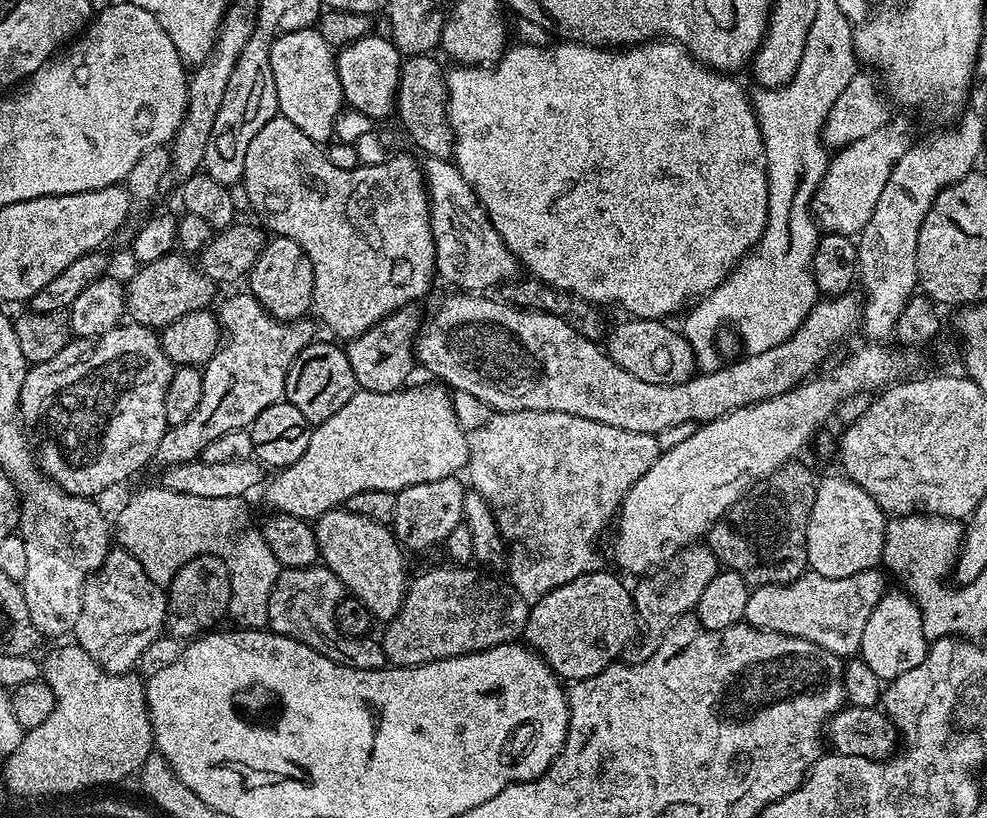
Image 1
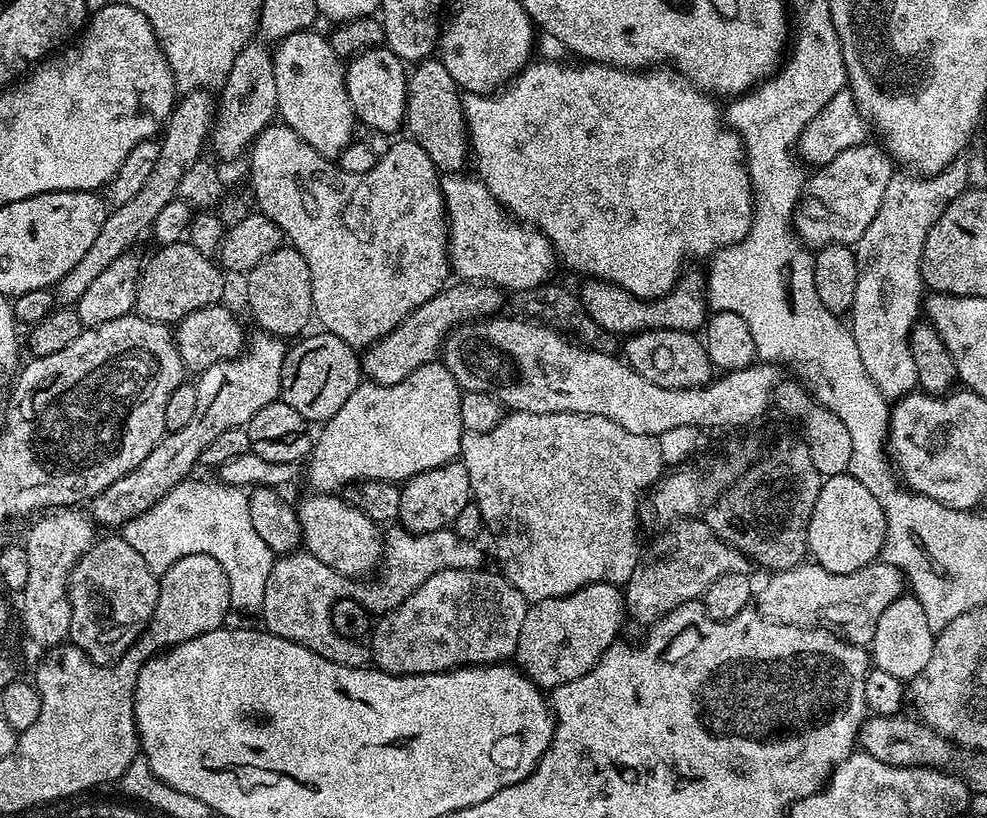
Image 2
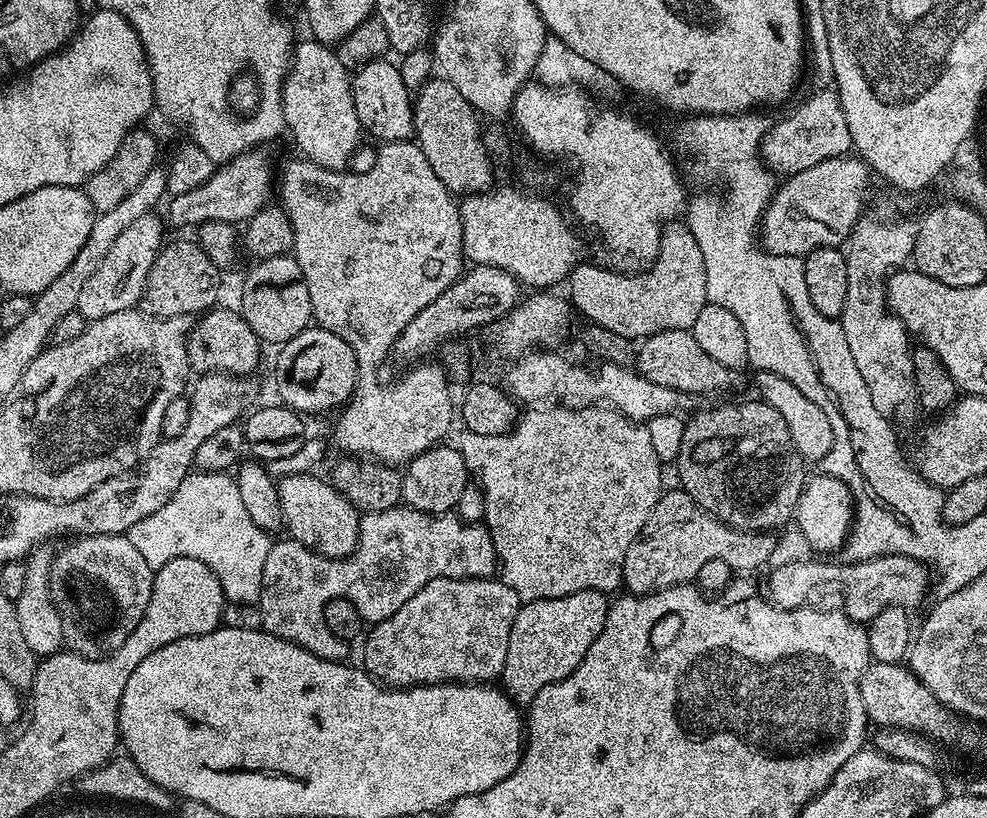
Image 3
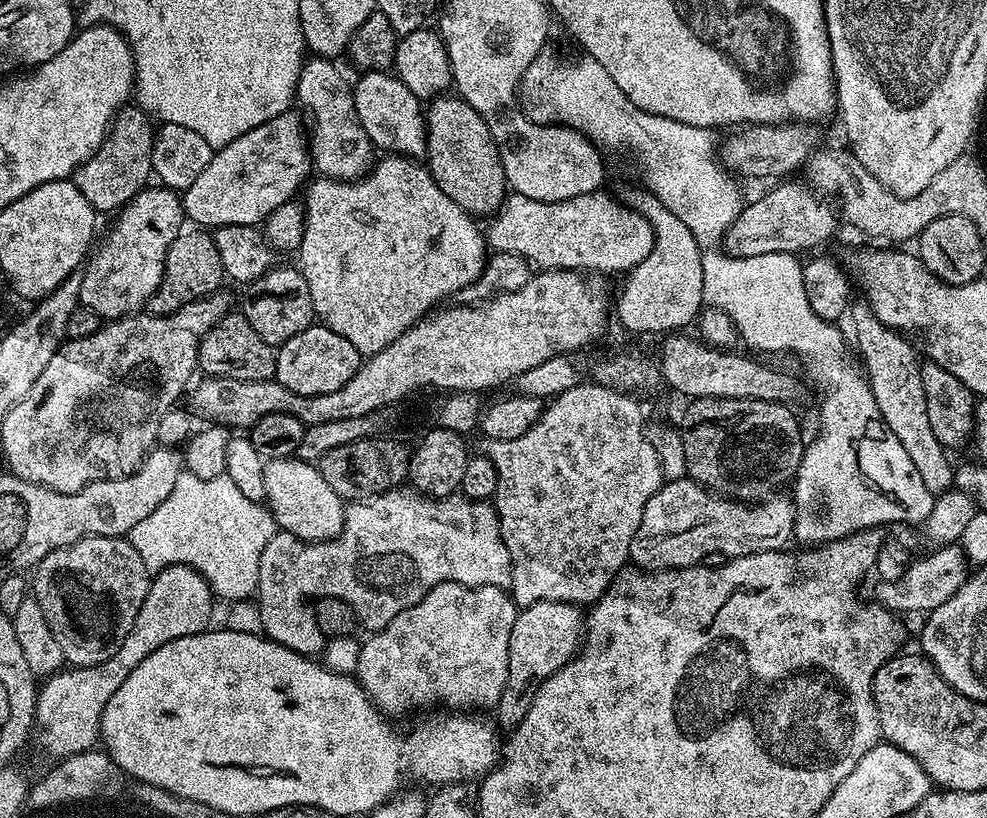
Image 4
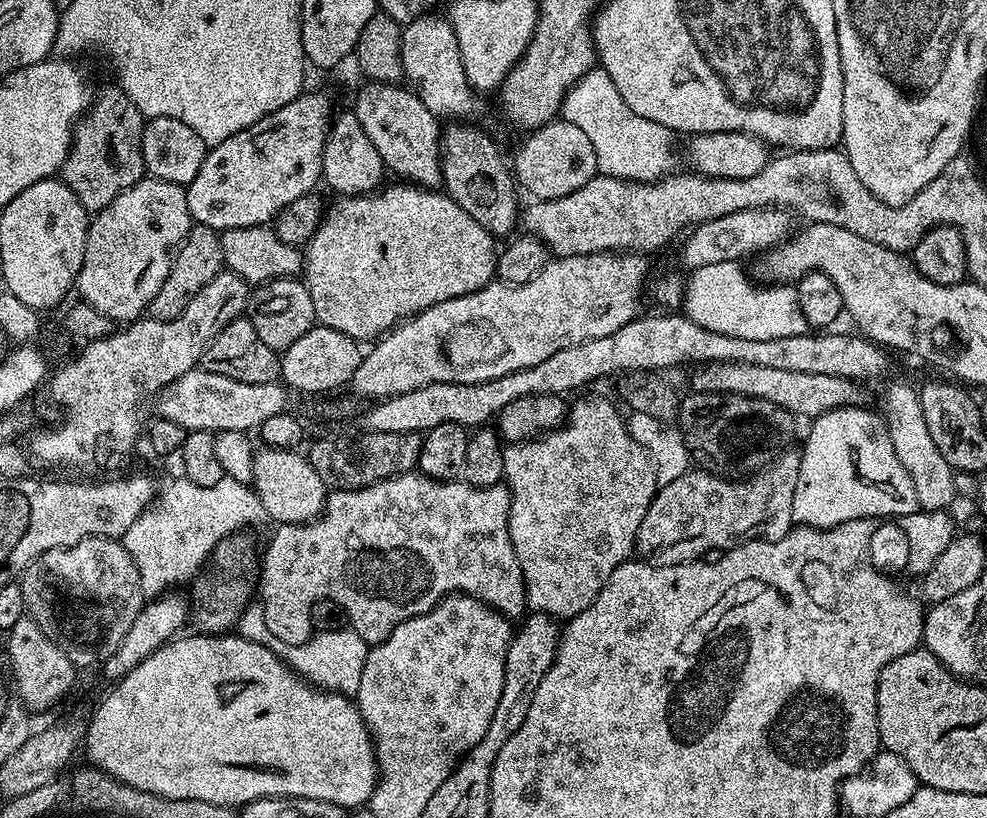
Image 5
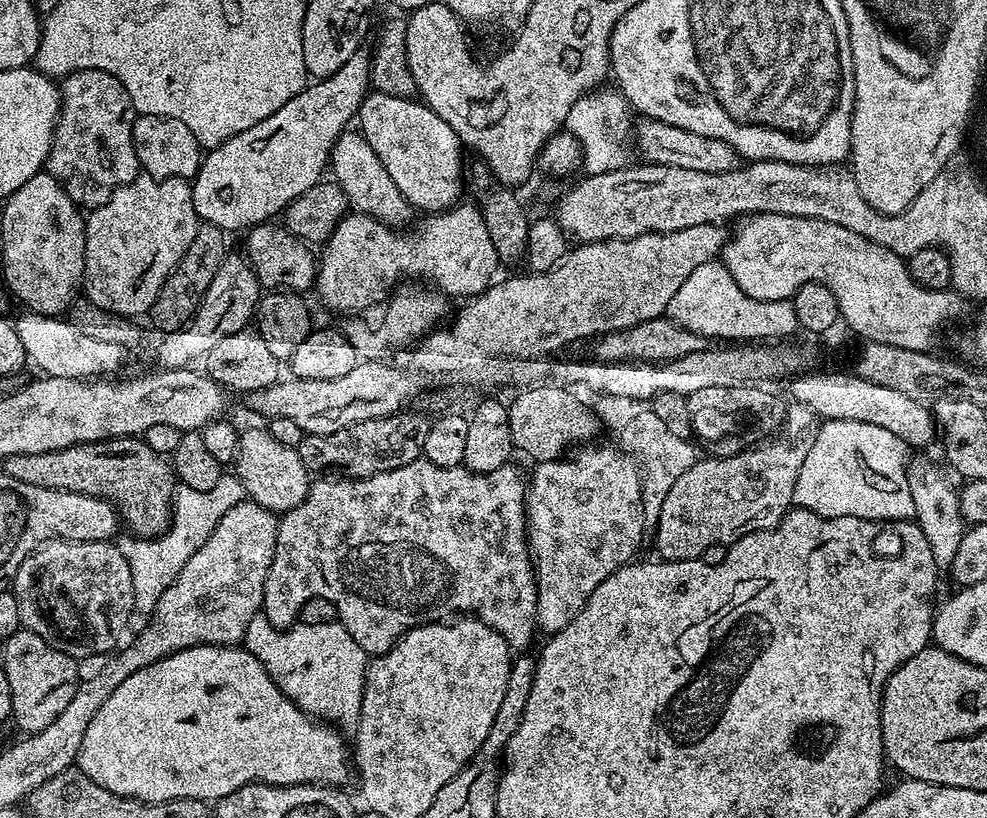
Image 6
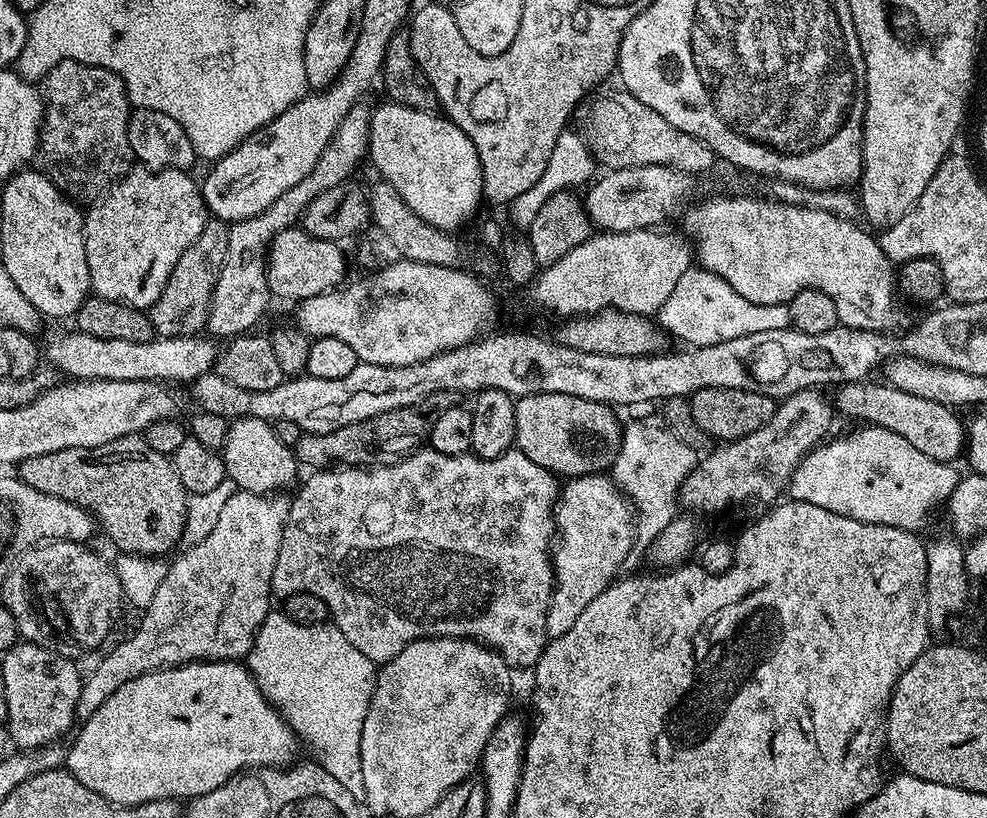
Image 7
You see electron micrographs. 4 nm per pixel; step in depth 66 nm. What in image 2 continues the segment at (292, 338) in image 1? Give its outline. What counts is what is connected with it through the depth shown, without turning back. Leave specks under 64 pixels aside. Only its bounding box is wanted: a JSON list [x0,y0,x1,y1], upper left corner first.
[90,330,289,530]

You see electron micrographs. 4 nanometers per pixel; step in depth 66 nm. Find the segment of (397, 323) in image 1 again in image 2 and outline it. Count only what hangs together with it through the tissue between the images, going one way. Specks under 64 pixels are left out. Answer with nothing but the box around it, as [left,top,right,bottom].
[362,282,506,384]

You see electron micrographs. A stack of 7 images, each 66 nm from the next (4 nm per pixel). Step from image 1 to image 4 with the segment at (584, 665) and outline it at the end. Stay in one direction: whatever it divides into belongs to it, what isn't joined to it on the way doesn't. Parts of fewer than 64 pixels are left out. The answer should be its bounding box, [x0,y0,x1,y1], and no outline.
[494,602,585,729]

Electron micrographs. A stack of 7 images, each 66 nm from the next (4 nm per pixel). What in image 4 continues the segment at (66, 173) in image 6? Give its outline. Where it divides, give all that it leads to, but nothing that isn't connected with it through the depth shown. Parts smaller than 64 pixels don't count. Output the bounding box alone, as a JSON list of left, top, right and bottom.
[74,106,154,213]

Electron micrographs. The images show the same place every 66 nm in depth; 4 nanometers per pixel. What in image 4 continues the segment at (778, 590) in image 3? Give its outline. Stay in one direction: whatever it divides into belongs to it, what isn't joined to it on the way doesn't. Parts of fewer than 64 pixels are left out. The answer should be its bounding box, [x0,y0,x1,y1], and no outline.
[874,546,970,614]

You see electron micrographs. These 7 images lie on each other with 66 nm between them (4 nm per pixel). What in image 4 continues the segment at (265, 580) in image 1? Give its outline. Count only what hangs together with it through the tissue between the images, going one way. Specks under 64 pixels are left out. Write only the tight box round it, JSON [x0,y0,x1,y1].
[130,470,277,602]

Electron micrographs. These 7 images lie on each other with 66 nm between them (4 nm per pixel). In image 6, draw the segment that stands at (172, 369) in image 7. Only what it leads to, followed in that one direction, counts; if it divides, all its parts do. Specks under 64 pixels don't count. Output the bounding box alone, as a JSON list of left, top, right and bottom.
[14,311,127,378]

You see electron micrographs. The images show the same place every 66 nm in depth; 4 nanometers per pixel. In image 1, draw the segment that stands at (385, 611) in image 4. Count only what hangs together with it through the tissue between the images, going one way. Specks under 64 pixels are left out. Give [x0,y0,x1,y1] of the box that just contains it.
[267,567,345,660]

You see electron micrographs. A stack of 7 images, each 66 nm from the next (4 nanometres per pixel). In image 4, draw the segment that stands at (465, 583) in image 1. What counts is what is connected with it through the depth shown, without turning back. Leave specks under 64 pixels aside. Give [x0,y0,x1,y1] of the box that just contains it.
[355,582,518,717]

